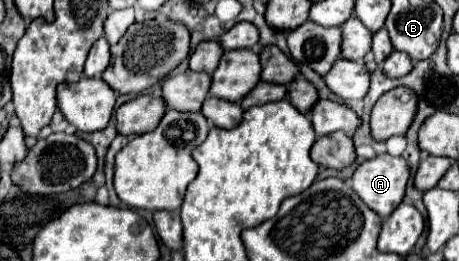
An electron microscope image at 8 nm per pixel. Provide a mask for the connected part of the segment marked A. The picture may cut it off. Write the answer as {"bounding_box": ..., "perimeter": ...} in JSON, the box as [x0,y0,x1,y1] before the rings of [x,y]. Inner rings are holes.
{"bounding_box":[352,154,410,218],"perimeter":[[[378,154],[364,160],[352,174],[352,190],[380,218],[386,218],[404,198],[410,170],[404,158]]]}

